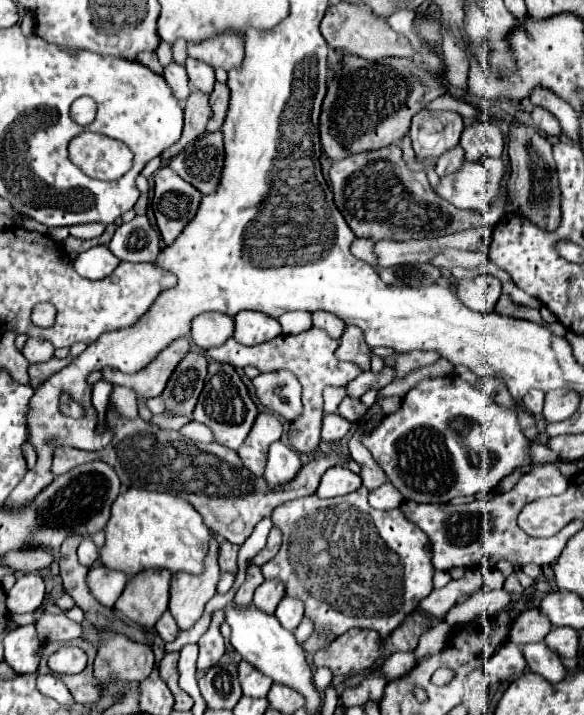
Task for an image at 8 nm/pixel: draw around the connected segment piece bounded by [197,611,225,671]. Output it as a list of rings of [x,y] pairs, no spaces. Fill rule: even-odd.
[[[217,611],[213,615],[213,621],[211,621],[207,633],[199,639],[199,661],[197,661],[199,671],[209,669],[211,665],[215,665],[221,659],[221,655],[225,653],[225,641],[223,641],[223,637],[219,633],[219,625],[223,621],[225,621],[223,613]]]

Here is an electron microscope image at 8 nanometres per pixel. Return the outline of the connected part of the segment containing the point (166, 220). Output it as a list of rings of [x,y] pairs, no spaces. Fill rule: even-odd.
[[[165,165],[157,169],[151,207],[165,245],[171,245],[183,227],[197,215],[201,197],[203,195],[191,183],[181,179],[171,167]]]

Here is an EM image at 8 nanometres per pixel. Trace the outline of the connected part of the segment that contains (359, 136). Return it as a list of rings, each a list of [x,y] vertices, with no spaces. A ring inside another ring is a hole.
[[[345,55],[341,67],[331,73],[327,81],[327,95],[319,117],[319,135],[327,157],[331,161],[341,161],[353,153],[365,153],[397,143],[407,135],[411,117],[443,91],[445,87],[437,85],[433,75],[419,73],[409,59],[387,57],[367,61]]]

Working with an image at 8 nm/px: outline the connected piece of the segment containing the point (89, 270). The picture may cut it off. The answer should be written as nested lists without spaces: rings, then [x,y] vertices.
[[[97,245],[97,247],[91,247],[83,253],[79,253],[73,261],[73,269],[81,277],[97,281],[97,279],[109,277],[119,263],[121,261],[105,245]]]

